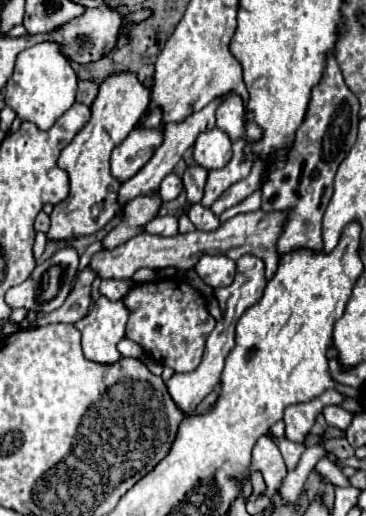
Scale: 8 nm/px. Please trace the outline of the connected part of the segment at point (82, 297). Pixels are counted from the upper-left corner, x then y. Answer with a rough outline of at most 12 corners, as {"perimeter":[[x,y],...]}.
{"perimeter":[[87,265],[79,271],[73,291],[59,309],[45,313],[35,321],[47,323],[77,323],[89,313],[91,283],[97,273]]}

